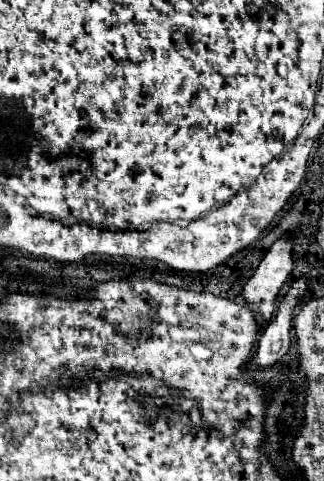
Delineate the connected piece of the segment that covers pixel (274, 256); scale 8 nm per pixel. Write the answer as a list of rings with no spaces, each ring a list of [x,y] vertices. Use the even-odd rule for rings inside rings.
[[[291,238],[277,240],[261,260],[253,278],[245,284],[243,296],[255,308],[261,308],[263,318],[271,318],[275,300],[283,284],[291,278],[293,272],[293,242]]]

